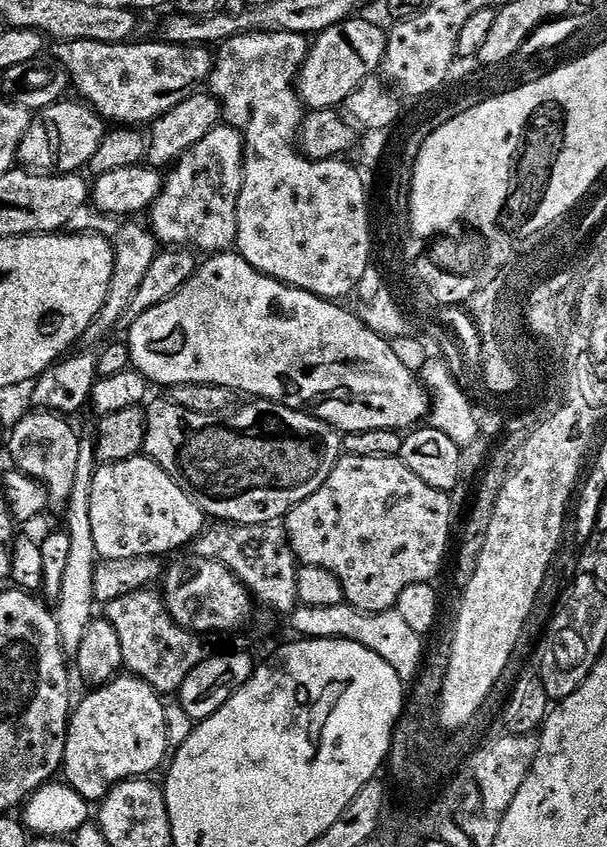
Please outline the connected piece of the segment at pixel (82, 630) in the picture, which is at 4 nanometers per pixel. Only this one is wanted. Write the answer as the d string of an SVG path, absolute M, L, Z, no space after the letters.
M72 500L67 503L66 508L68 508L69 522L66 525L66 531L71 538L70 556L66 572L64 572L62 592L56 613L65 651L76 652L95 619L94 606L96 607L98 602L96 572L100 564L100 555L91 529L91 505L89 502Z

